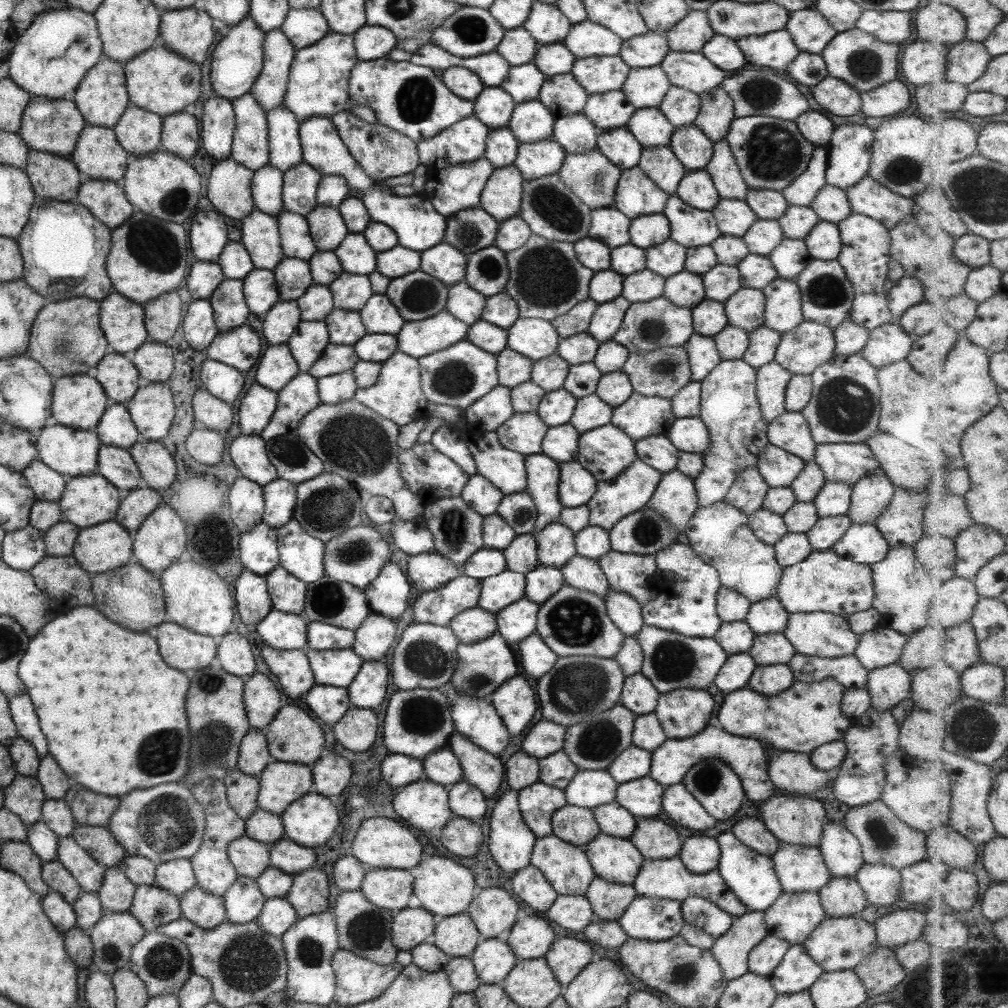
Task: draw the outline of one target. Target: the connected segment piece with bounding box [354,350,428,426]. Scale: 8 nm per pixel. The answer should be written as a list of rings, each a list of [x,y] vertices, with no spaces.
[[[397,350],[387,360],[380,363],[380,373],[375,384],[357,389],[354,399],[382,418],[391,420],[397,426],[404,426],[409,422],[428,417],[426,412],[428,400],[420,389],[417,359]]]

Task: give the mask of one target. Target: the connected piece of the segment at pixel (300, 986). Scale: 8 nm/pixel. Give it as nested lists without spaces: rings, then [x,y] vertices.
[[[331,910],[298,918],[279,938],[285,953],[287,973],[282,991],[287,998],[299,1003],[317,1006],[332,1005],[335,976],[331,969],[331,956],[338,949],[336,925]]]

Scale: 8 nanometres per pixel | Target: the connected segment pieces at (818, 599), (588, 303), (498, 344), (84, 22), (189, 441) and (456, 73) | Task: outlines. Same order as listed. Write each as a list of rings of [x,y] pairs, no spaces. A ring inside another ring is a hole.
[[[812,550],[802,562],[782,570],[776,597],[789,614],[819,611],[847,616],[872,607],[874,590],[871,576],[870,566],[840,558],[831,550]]]
[[[587,298],[571,307],[565,314],[550,320],[560,338],[586,332],[598,304]]]
[[[480,318],[468,326],[465,339],[479,349],[496,355],[506,347],[507,332]]]
[[[68,8],[37,16],[25,32],[18,35],[5,62],[9,66],[8,78],[31,96],[61,99],[66,92],[76,90],[87,70],[95,66],[102,56],[102,44],[93,14]]]
[[[200,426],[193,428],[187,436],[185,448],[191,458],[195,458],[201,464],[217,464],[223,455],[224,437],[222,433],[213,430],[205,430]]]
[[[451,66],[438,72],[441,83],[455,96],[463,100],[473,101],[484,88],[479,78],[469,70]]]

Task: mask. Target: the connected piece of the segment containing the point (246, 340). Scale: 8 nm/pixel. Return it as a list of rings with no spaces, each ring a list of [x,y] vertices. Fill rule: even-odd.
[[[241,325],[227,331],[218,331],[206,348],[206,358],[231,366],[242,374],[259,358],[261,340],[249,327]]]

